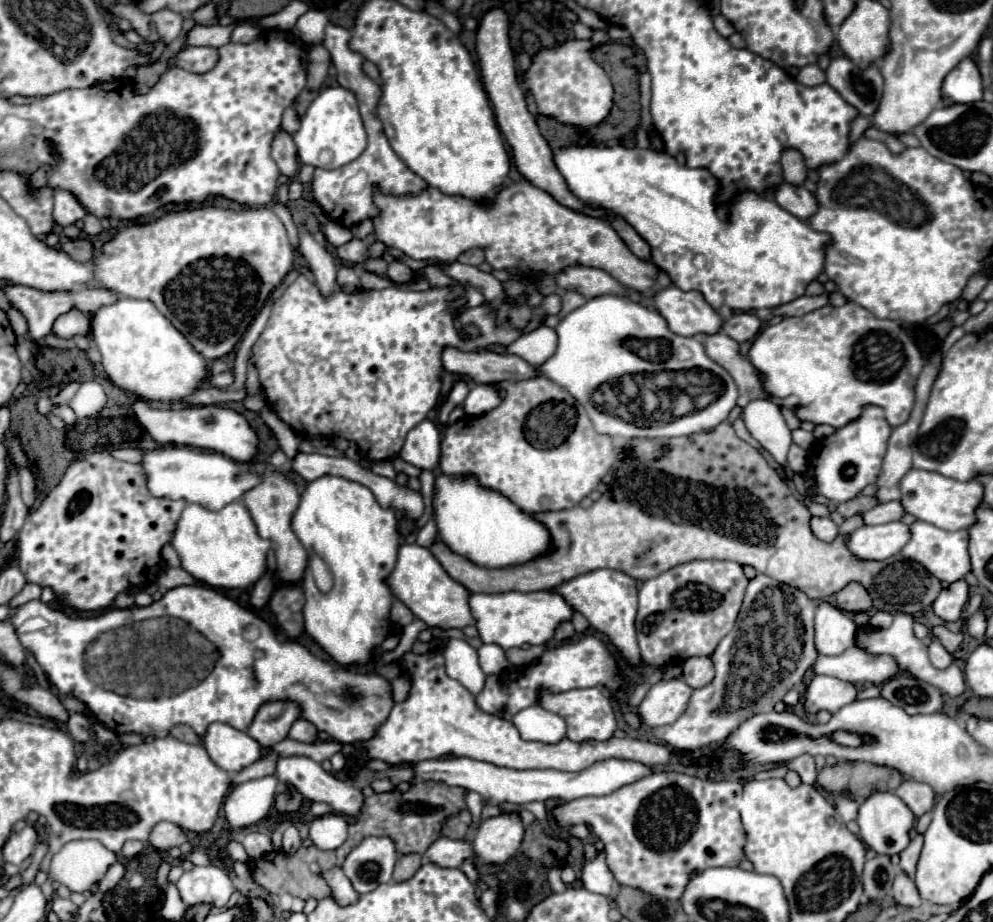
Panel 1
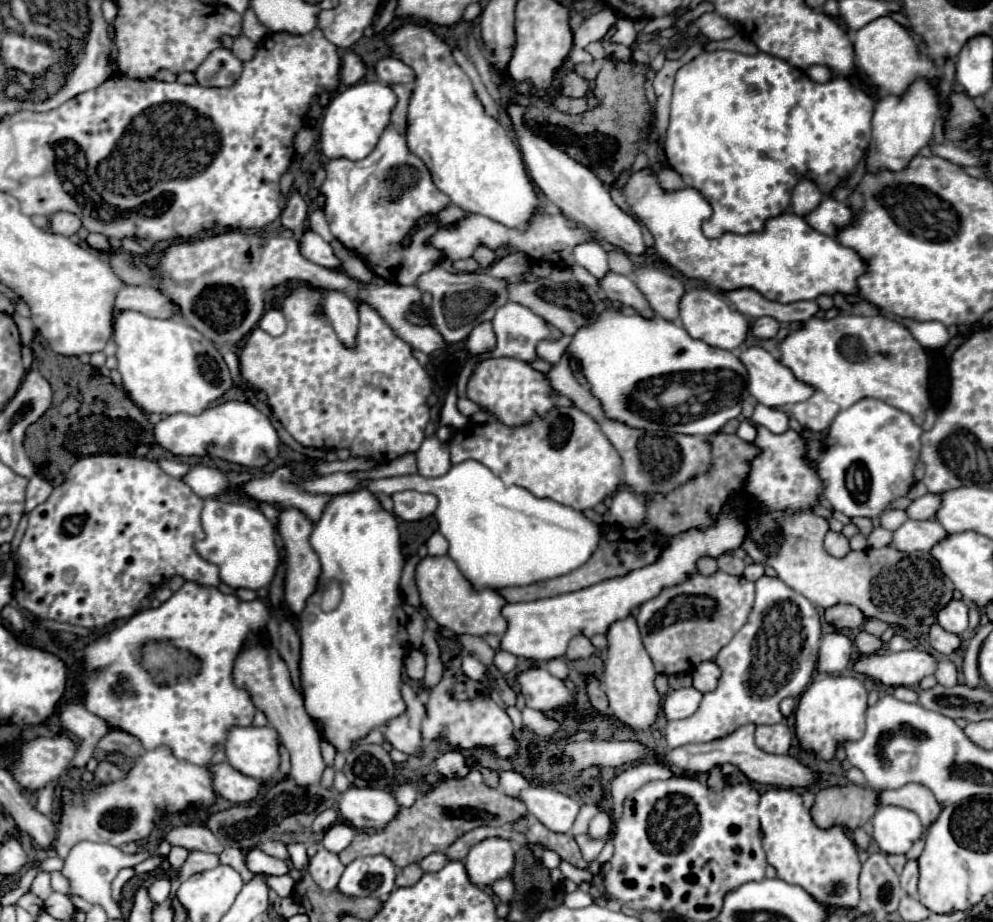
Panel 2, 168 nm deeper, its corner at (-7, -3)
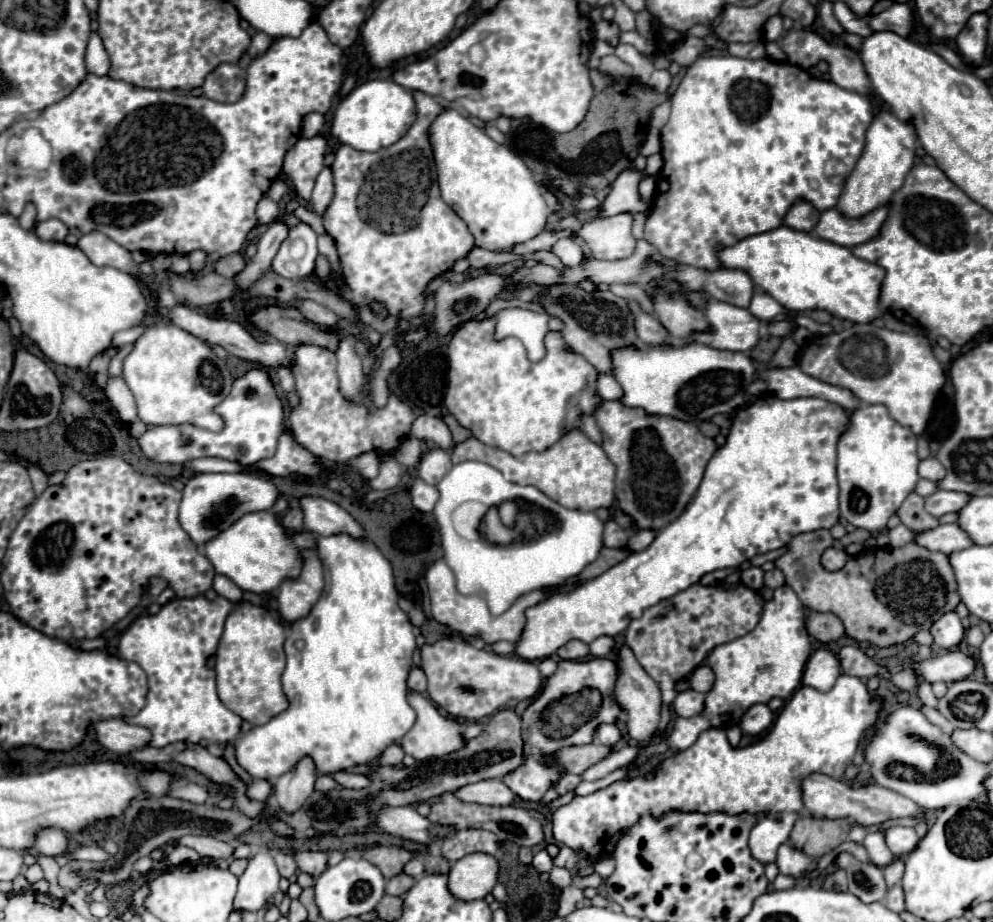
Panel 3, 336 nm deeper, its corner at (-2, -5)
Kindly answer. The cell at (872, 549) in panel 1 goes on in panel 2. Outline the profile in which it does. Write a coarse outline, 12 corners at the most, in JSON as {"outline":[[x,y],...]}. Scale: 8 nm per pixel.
{"outline":[[906,521],[890,547],[930,551],[946,535],[938,521]]}

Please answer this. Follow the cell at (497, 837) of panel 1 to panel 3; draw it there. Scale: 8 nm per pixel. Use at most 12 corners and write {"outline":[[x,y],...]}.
{"outline":[[471,853],[449,871],[461,901],[483,899],[497,883],[497,859]]}

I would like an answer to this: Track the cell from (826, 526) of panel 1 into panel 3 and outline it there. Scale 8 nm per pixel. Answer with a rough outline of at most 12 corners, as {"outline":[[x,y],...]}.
{"outline":[[827,549],[821,565],[837,571],[847,563],[849,555],[843,549]]}

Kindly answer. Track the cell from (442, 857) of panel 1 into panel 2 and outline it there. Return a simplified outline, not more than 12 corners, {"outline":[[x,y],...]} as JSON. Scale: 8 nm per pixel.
{"outline":[[430,853],[420,861],[424,871],[440,871],[450,859]]}

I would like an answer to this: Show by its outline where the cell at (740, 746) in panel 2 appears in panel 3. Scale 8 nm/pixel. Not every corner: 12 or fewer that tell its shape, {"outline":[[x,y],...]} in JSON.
{"outline":[[813,773],[803,803],[817,819],[871,827],[921,815],[917,803],[885,789]]}

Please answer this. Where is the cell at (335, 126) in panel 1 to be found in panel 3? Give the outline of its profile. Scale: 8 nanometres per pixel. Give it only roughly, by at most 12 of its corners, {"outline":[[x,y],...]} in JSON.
{"outline":[[367,81],[335,109],[331,133],[359,151],[415,123],[411,89]]}

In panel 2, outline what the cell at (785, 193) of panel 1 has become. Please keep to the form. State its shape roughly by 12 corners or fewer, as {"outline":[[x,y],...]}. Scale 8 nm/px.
{"outline":[[824,197],[804,219],[816,231],[834,237],[850,223],[850,209]]}

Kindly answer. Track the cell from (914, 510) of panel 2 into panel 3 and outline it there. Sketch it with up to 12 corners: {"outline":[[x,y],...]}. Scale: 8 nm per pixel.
{"outline":[[939,489],[925,499],[927,513],[961,511],[969,493]]}

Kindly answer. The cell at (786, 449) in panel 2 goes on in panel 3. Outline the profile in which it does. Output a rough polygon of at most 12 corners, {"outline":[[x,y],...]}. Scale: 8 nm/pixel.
{"outline":[[841,405],[739,407],[685,513],[527,609],[515,651],[645,607],[839,521]]}

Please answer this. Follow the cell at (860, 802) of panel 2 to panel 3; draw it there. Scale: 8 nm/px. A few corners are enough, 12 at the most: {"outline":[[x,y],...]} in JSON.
{"outline":[[797,819],[789,843],[817,859],[847,841],[849,821]]}

